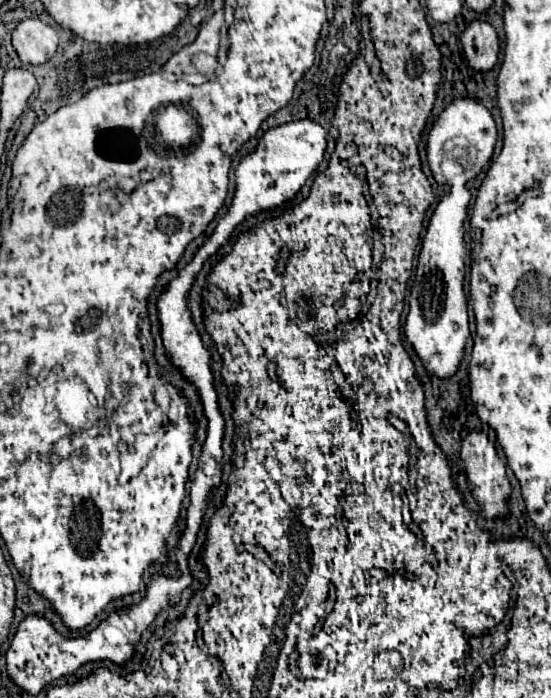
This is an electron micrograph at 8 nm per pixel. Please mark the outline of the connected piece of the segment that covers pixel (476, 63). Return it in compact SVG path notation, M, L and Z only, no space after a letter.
M479 20L469 24L469 28L461 36L461 44L471 68L487 72L497 64L499 38L491 24Z

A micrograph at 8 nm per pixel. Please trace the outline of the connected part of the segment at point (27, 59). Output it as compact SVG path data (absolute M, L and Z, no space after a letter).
M29 18L13 30L13 48L23 64L45 64L57 52L57 32L39 18Z

